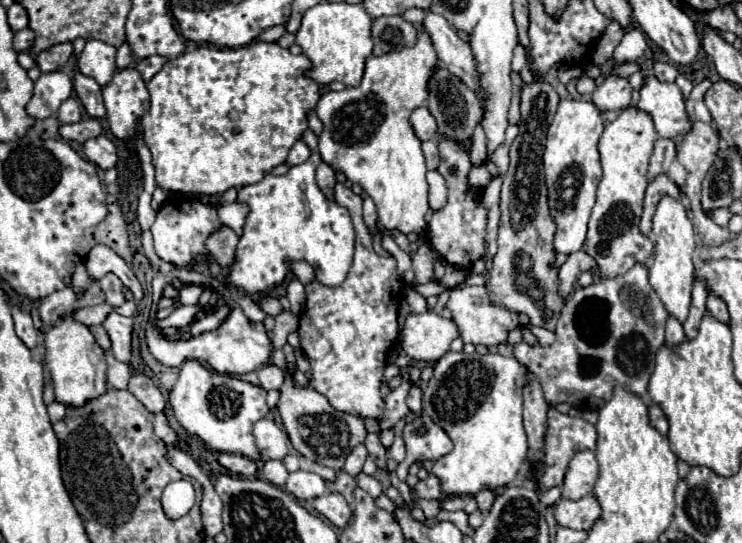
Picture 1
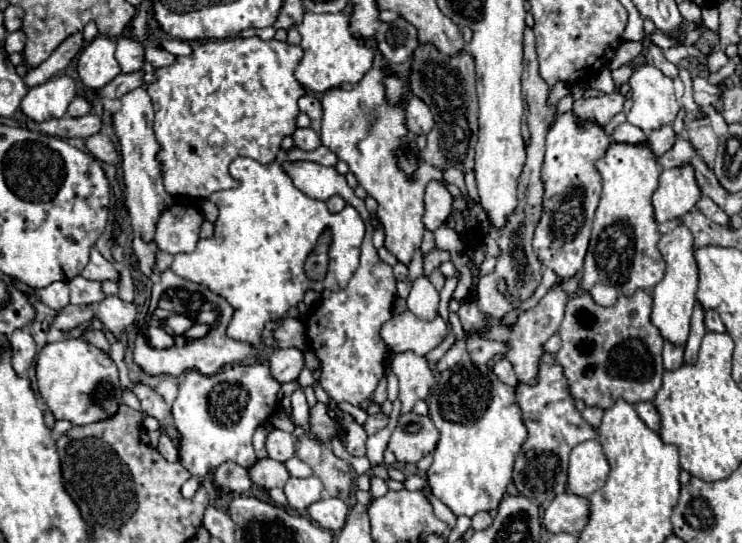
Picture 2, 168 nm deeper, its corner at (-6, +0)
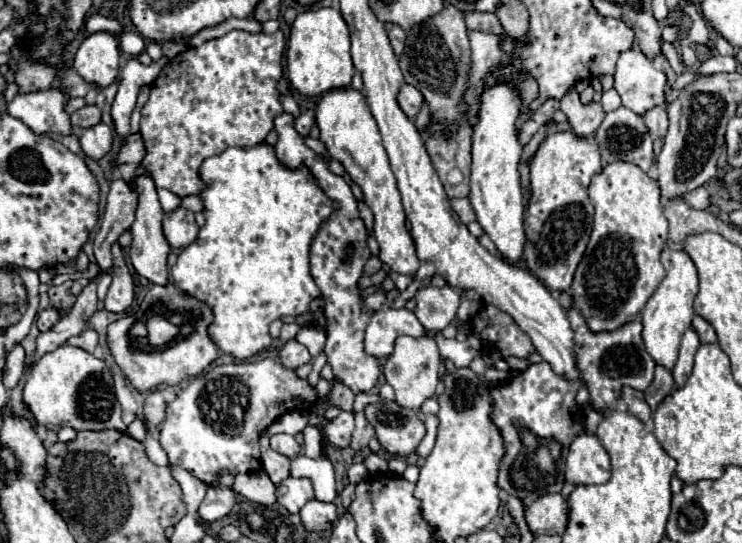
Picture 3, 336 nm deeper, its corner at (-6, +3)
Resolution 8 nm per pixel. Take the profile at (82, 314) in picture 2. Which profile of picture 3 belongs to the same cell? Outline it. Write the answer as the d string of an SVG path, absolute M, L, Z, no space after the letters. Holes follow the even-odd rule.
M48 308L48 310L44 310L44 312L38 314L36 326L38 326L40 332L46 332L46 330L50 330L58 320L60 320L60 314L58 314L54 308Z

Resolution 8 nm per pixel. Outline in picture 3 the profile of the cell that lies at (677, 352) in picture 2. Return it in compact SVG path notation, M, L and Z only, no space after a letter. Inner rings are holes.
M658 366L658 368L654 370L654 380L652 380L652 384L644 390L644 398L646 398L648 406L650 406L650 410L654 412L654 410L658 408L658 404L660 404L672 390L674 390L672 374L670 374L666 368Z

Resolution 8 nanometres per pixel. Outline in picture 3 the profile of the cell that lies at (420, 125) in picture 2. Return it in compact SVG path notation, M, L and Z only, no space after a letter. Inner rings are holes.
M402 84L400 86L400 90L398 90L398 104L400 104L400 108L404 110L404 114L408 118L414 118L418 114L422 102L424 102L424 98L414 86L410 86L410 84Z

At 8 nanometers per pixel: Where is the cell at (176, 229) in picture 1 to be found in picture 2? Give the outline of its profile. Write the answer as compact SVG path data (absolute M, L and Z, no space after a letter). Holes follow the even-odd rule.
M172 205L162 213L156 225L154 241L160 251L170 255L192 253L200 239L200 225L204 215L190 205Z

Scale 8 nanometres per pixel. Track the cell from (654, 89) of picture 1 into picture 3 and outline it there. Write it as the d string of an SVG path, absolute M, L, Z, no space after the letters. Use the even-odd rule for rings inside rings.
M638 50L620 52L614 72L614 90L622 98L622 106L636 114L644 114L650 106L664 104L666 76Z

